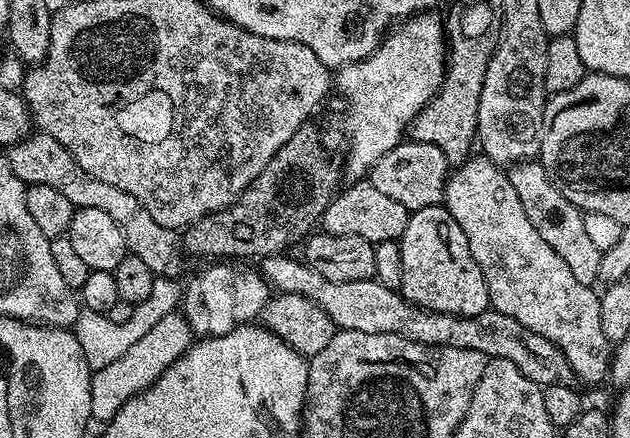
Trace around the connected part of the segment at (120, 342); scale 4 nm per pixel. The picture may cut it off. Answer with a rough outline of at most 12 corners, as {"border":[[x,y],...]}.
{"border":[[156,277],[153,293],[122,325],[80,310],[73,330],[92,371],[125,357],[161,317],[183,287]]}

